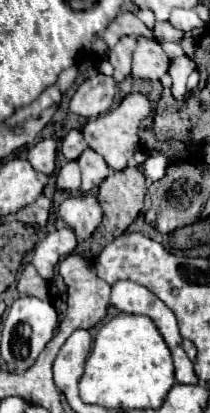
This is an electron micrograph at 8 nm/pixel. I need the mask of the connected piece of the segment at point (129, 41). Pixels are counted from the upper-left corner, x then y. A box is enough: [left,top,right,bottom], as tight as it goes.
[111,38,137,82]

